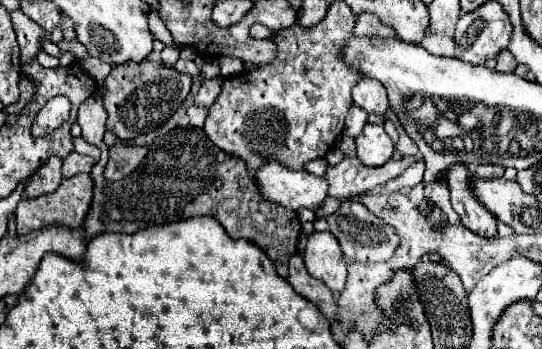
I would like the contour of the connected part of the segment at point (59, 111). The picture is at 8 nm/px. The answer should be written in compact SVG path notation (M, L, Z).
M56 96L52 98L36 116L34 124L32 124L32 134L34 136L46 136L52 130L56 130L58 126L62 126L62 122L66 122L70 112L70 100L66 96Z

